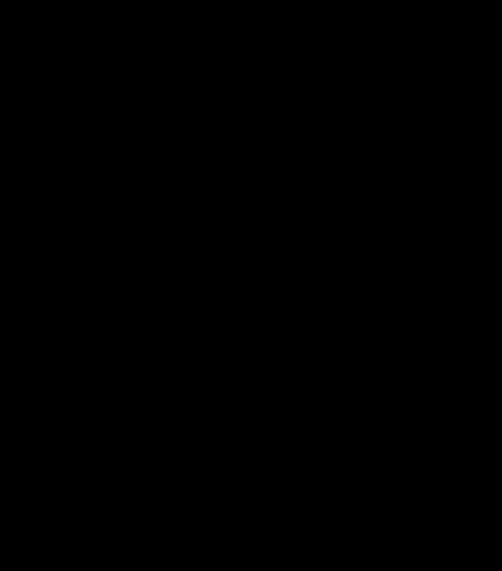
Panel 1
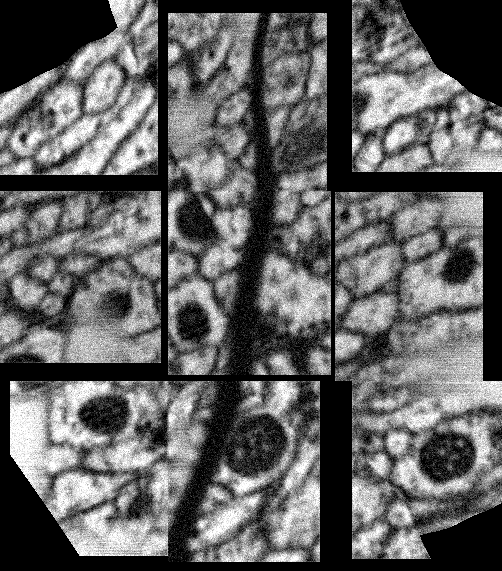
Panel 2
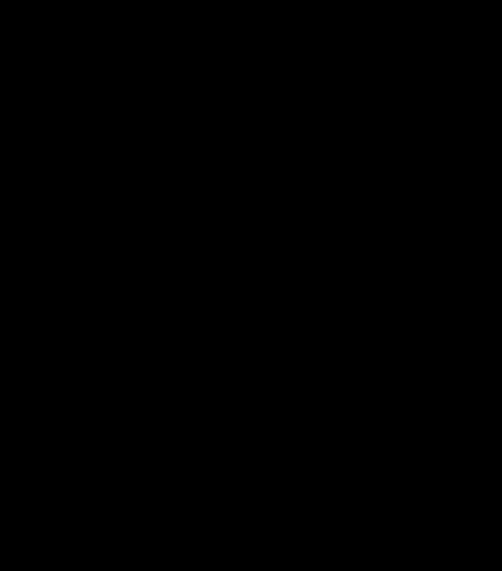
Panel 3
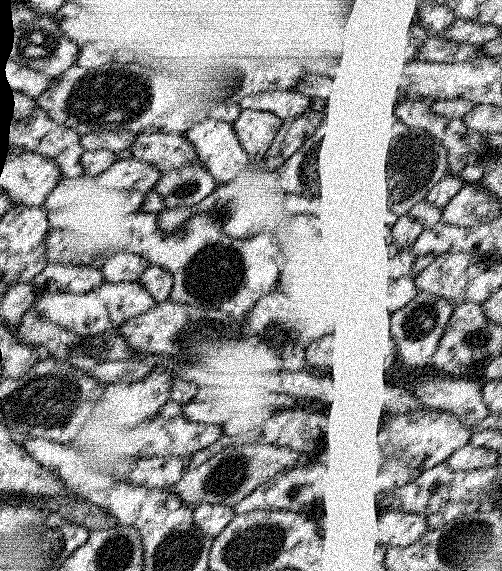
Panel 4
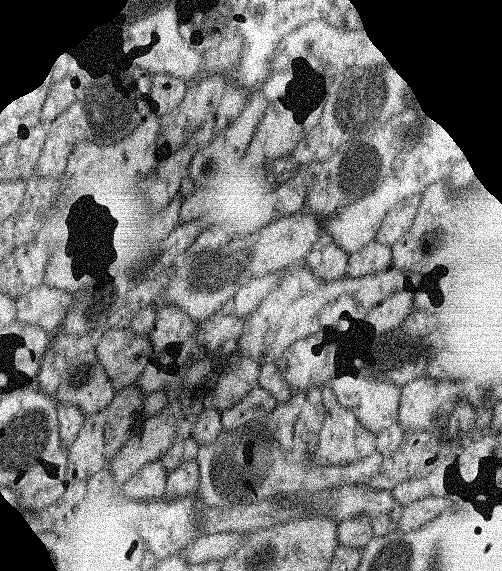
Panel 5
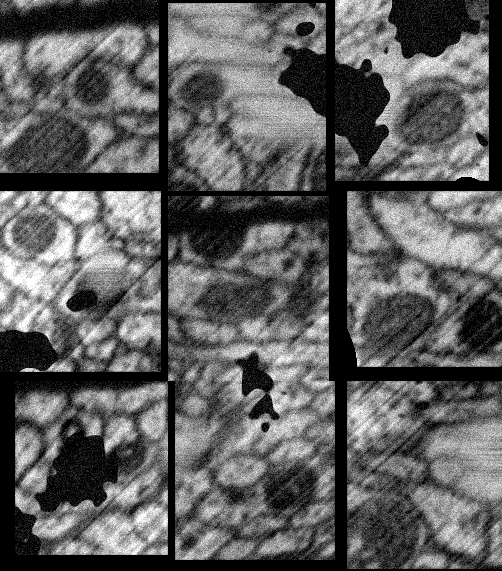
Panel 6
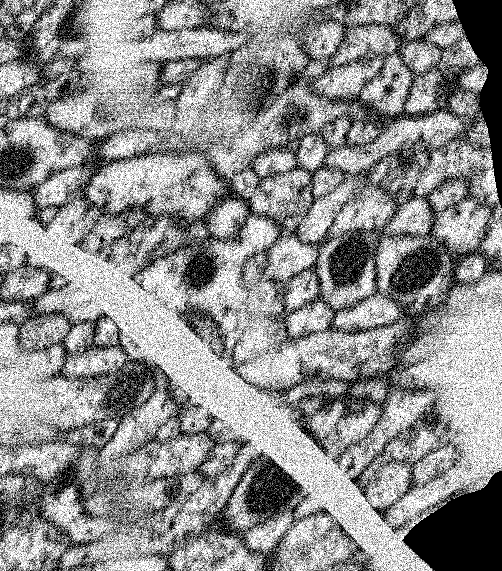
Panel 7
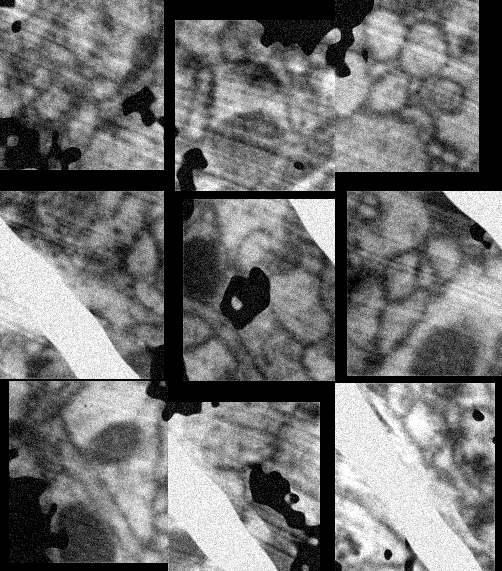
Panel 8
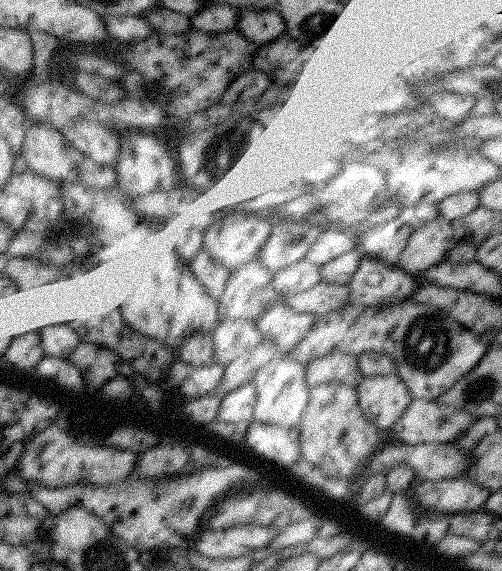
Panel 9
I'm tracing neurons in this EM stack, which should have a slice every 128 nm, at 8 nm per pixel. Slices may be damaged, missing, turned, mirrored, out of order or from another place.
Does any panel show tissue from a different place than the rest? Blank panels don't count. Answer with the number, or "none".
8

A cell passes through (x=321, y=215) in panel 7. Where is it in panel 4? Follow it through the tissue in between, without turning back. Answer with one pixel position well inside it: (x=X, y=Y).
(x=401, y=264)

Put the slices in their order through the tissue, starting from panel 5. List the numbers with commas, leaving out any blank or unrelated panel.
5, 6, 4, 7, 2, 9

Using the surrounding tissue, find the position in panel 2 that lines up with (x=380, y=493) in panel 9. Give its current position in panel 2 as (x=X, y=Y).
(x=55, y=278)

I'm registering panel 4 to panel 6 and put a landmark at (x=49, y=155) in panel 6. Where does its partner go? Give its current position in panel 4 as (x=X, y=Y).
(x=51, y=400)

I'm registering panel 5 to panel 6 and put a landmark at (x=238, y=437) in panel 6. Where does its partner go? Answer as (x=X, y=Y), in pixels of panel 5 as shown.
(x=36, y=215)

